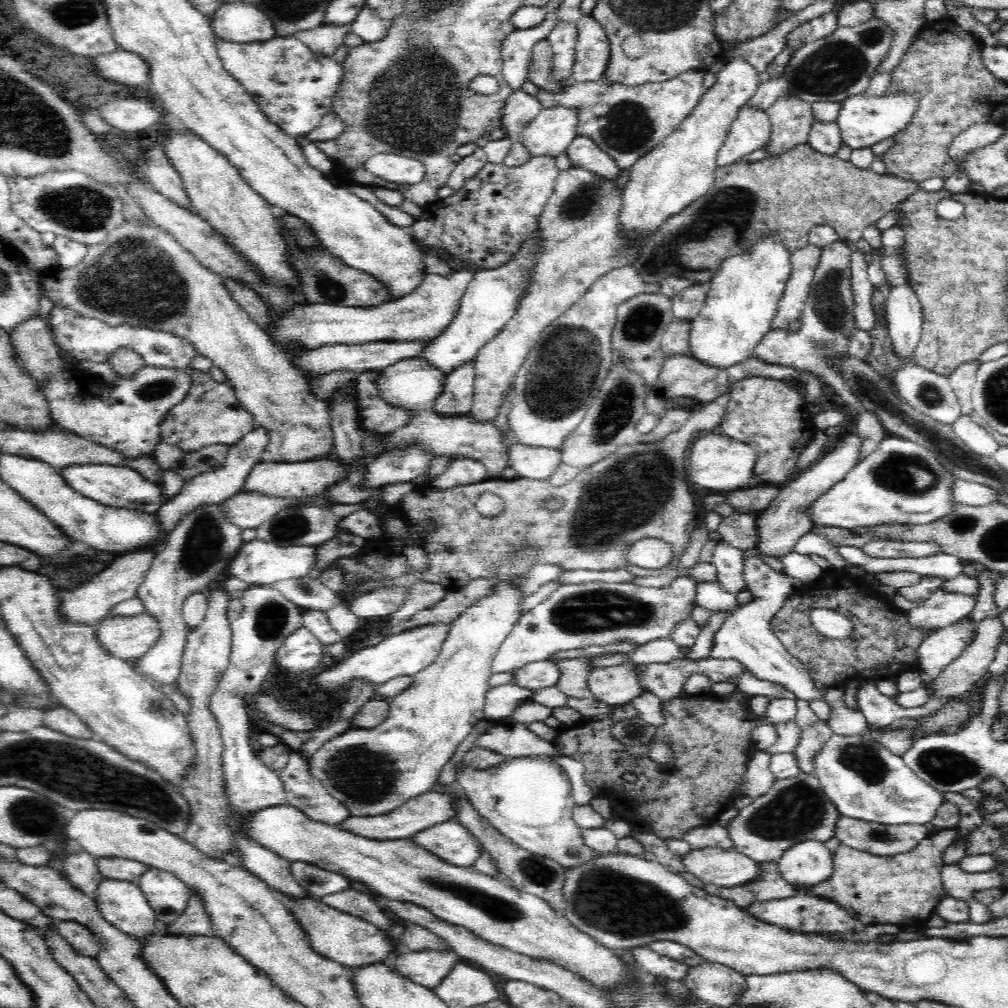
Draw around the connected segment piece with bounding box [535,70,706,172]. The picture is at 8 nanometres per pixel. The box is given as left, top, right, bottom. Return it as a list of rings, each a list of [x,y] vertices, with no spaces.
[[[690,70],[664,82],[645,82],[632,86],[610,82],[602,77],[597,81],[575,82],[565,93],[548,93],[540,88],[535,97],[543,108],[564,106],[576,109],[579,137],[590,138],[599,149],[614,158],[620,169],[627,172],[642,156],[670,137],[694,110],[705,91],[705,73]]]

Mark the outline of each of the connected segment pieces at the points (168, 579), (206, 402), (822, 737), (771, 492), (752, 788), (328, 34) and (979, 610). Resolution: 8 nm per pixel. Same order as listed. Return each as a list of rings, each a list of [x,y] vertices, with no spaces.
[[[220,503],[202,505],[182,517],[171,533],[166,536],[163,547],[151,562],[144,582],[136,590],[140,610],[148,613],[160,623],[161,638],[148,653],[134,664],[136,672],[146,676],[154,685],[161,687],[176,685],[181,673],[181,661],[190,630],[184,623],[183,602],[187,596],[200,592],[227,571],[232,558],[242,548],[242,529],[228,521]]]
[[[190,366],[186,371],[191,377],[191,387],[186,398],[169,410],[160,424],[162,441],[189,453],[208,445],[236,445],[256,428],[253,414],[241,405],[229,382],[216,382],[210,373],[193,370]]]
[[[818,721],[804,727],[799,737],[798,746],[795,747],[794,757],[798,759],[800,773],[814,775],[814,758],[819,754],[823,743],[833,734],[827,721]]]
[[[748,486],[744,489],[736,489],[731,494],[726,494],[726,502],[733,508],[734,512],[752,514],[766,510],[770,503],[778,496],[780,486]]]
[[[756,750],[750,758],[745,773],[741,794],[751,796],[753,799],[766,794],[767,790],[777,779],[770,769],[771,756],[768,753]]]
[[[320,24],[316,28],[297,33],[296,37],[315,54],[328,57],[336,54],[336,48],[342,46],[348,31],[350,31],[350,26]]]
[[[987,568],[982,574],[977,574],[976,576],[978,579],[978,593],[975,595],[975,607],[971,612],[972,619],[976,624],[982,620],[1001,617],[1001,610],[995,603],[995,586],[999,579],[999,574],[1000,572]]]

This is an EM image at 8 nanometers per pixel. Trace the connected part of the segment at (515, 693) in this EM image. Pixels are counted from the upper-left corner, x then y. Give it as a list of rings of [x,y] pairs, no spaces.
[[[513,684],[494,686],[486,696],[485,718],[488,721],[512,720],[511,712],[514,707],[526,700],[532,700],[534,692]]]

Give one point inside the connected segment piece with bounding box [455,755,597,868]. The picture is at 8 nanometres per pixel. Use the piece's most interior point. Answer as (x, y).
(529, 799)

